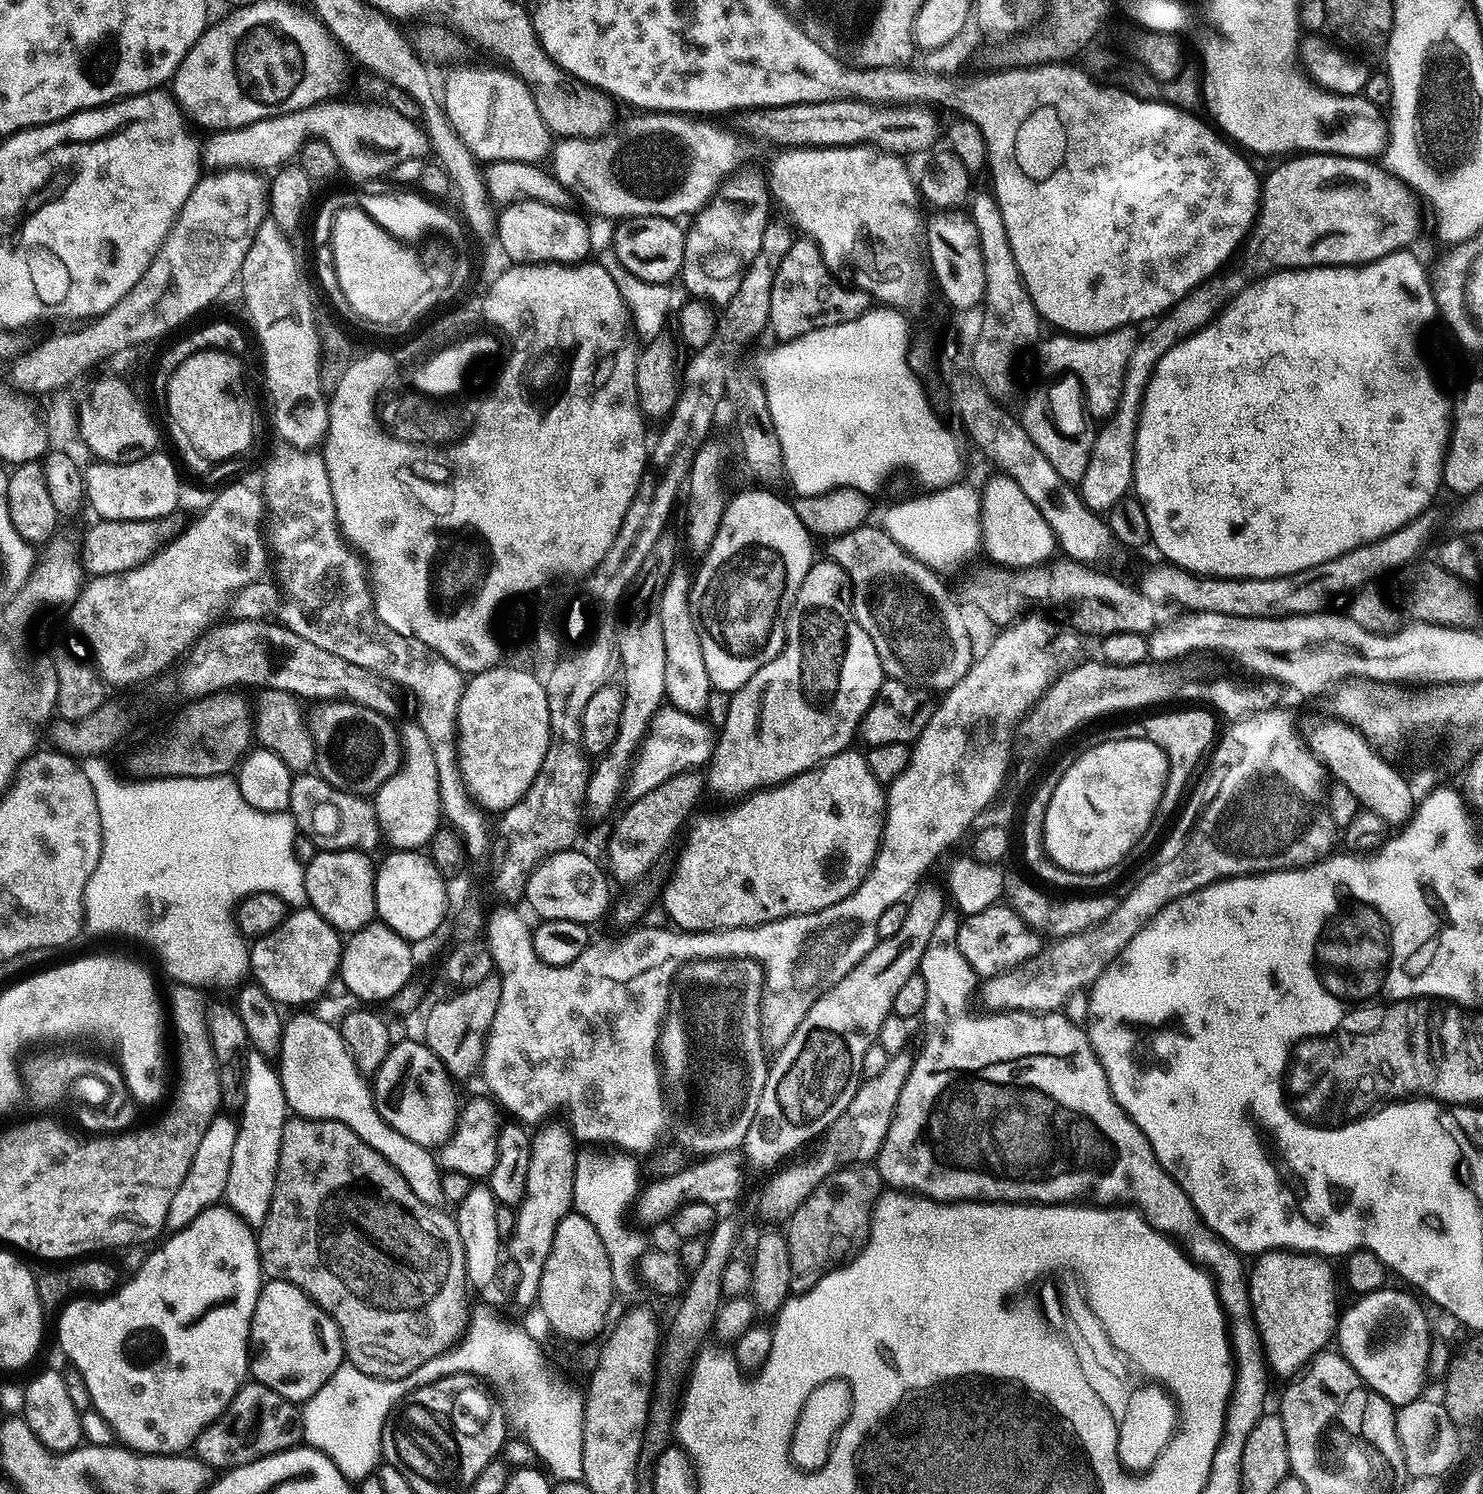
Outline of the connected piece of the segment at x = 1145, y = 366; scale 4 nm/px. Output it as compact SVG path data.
M1207 280L1200 283L1167 312L1163 313L1151 325L1148 333L1141 335L1134 346L1134 354L1130 354L1130 362L1124 375L1124 391L1116 402L1116 410L1099 425L1096 434L1096 447L1092 450L1090 466L1081 478L1078 491L1086 507L1097 514L1107 513L1116 507L1133 487L1132 475L1136 469L1136 427L1140 422L1140 404L1144 401L1144 388L1152 377L1152 371L1158 366L1162 354L1170 350L1179 340L1192 336L1199 328L1204 328L1224 309L1228 299L1224 292L1232 288L1232 280L1228 284L1210 284Z

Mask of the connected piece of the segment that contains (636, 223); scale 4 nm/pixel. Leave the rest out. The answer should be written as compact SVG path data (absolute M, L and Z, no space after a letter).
M630 216L621 219L612 232L610 251L634 274L646 282L671 285L672 279L681 275L684 266L684 233L683 227L675 219L666 217Z

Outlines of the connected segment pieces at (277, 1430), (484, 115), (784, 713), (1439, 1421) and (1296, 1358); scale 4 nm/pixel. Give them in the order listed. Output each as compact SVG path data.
M245 1382L234 1394L228 1409L202 1430L194 1445L194 1454L213 1470L227 1470L295 1448L301 1440L301 1409L293 1401L282 1398L282 1394L270 1390L270 1386Z
M464 68L461 72L456 72L448 81L444 84L444 92L442 90L442 105L444 112L449 118L449 122L453 124L454 130L457 131L458 137L462 138L462 142L466 144L469 150L472 152L475 159L480 162L491 162L494 160L526 160L529 162L543 161L543 156L546 157L550 152L550 133L548 128L544 124L542 118L538 114L538 109L534 104L534 98L531 97L531 92L524 84L524 81L519 76L513 74L511 71L500 68Z
M829 558L817 559L812 567L799 577L799 580L800 585L796 588L796 601L792 604L792 617L787 617L786 620L786 643L784 648L770 662L766 662L766 666L762 666L762 670L758 670L758 674L754 674L754 678L750 678L750 682L743 684L737 692L731 693L732 701L730 702L730 712L727 715L726 724L724 728L719 729L716 749L712 751L712 758L706 765L707 787L711 790L713 788L720 796L744 798L751 793L766 788L775 788L777 784L792 780L800 772L815 768L823 760L829 760L834 754L845 751L851 745L848 743L852 739L854 741L857 739L862 718L869 706L879 696L880 687L886 679L884 667L878 658L878 650L852 607L852 585L848 582L846 570Z
M1421 1398L1412 1400L1409 1404L1401 1404L1395 1409L1396 1433L1400 1438L1400 1445L1404 1450L1404 1461L1408 1467L1409 1477L1430 1478L1431 1476L1447 1477L1446 1474L1453 1467L1457 1467L1460 1459L1459 1434L1460 1431L1454 1426L1450 1414L1445 1410L1439 1399L1427 1400Z
M1273 1250L1255 1257L1256 1265L1251 1265L1248 1272L1248 1289L1250 1290L1250 1302L1252 1303L1252 1317L1256 1319L1256 1329L1260 1335L1260 1341L1264 1347L1264 1358L1268 1361L1268 1367L1273 1373L1280 1376L1292 1378L1297 1375L1307 1365L1308 1361L1318 1352L1325 1351L1329 1347L1328 1343L1333 1343L1336 1326L1338 1323L1338 1307L1336 1308L1336 1276L1332 1273L1332 1268L1327 1259L1323 1256L1317 1256L1311 1252L1298 1252L1295 1250Z

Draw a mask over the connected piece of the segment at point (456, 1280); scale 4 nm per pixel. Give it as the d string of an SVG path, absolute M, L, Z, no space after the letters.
M289 1118L282 1130L282 1150L278 1154L278 1174L274 1182L274 1198L270 1202L270 1210L266 1214L264 1223L258 1232L260 1246L260 1271L268 1280L285 1280L298 1286L305 1294L314 1300L321 1310L335 1322L344 1339L344 1355L347 1363L352 1364L362 1374L370 1374L379 1380L394 1380L397 1376L410 1374L416 1367L422 1366L428 1359L440 1356L450 1351L461 1340L468 1330L470 1301L468 1292L470 1285L466 1274L466 1258L462 1250L462 1238L458 1234L458 1226L451 1215L434 1206L426 1206L414 1190L350 1126L333 1120L306 1120L303 1118Z

